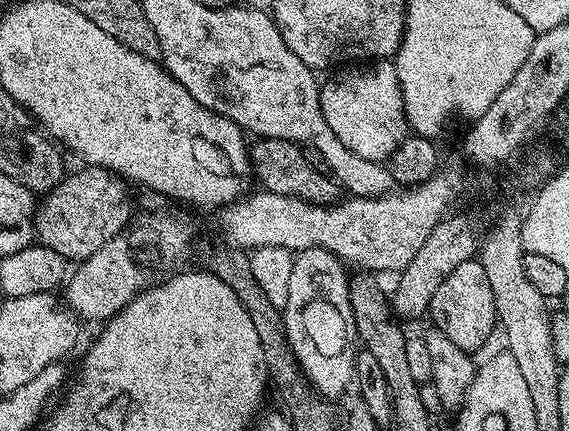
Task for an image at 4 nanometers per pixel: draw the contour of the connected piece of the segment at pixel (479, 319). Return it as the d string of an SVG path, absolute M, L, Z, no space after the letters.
M480 259L463 262L444 278L431 299L428 315L433 316L432 327L442 331L467 353L476 353L476 348L483 347L492 338L493 328L495 332L499 324L497 306L495 294L491 292L491 282L487 282L487 270L483 270Z

